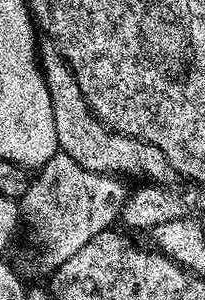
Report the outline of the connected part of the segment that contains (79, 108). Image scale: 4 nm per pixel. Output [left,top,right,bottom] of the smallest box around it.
[37,41,179,186]

